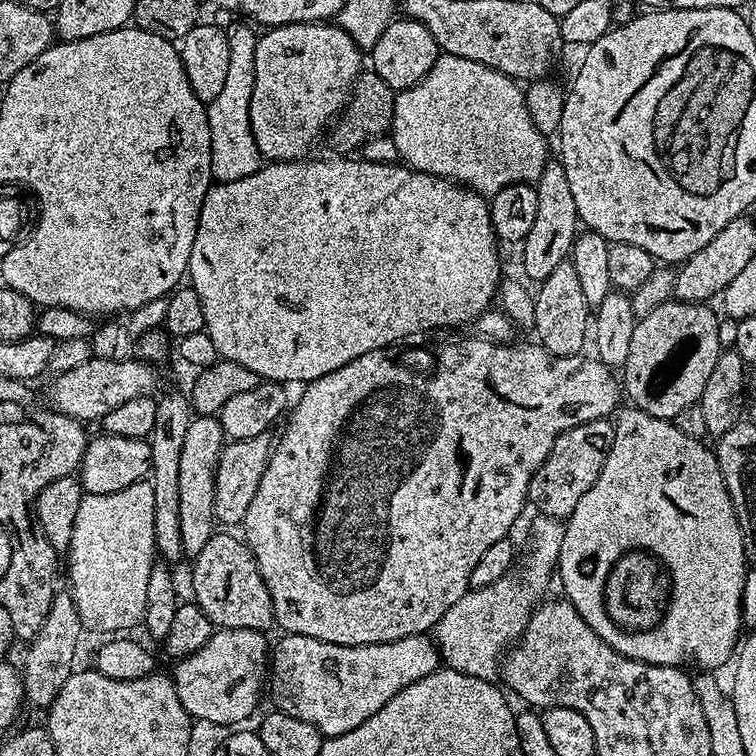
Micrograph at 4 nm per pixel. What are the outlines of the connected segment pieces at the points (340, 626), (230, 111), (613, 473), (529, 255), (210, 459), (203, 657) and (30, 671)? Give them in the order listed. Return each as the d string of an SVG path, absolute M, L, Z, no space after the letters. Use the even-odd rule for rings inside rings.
M475 338L476 340L460 340L457 344L448 344L444 349L435 353L435 369L429 373L416 372L401 362L391 364L387 360L383 351L371 352L370 354L362 354L362 358L354 358L354 362L346 362L346 366L342 366L338 370L334 370L330 374L326 374L317 380L307 381L304 393L300 396L300 401L291 405L290 411L287 413L286 421L288 425L284 428L284 433L278 436L275 441L272 457L268 459L266 470L262 474L262 482L258 482L258 494L254 494L254 502L250 502L250 510L246 510L246 518L242 525L242 539L247 544L249 550L252 551L252 557L256 560L258 570L262 574L262 582L266 582L266 590L270 590L270 598L274 606L274 614L272 619L275 627L281 633L289 636L305 636L306 638L318 638L322 642L334 642L342 646L362 646L363 644L381 644L382 642L394 642L398 638L406 638L407 636L422 636L431 633L436 627L436 623L442 618L442 614L446 614L446 610L450 610L450 606L454 606L454 602L458 602L458 598L462 598L470 591L468 583L470 582L470 573L473 572L476 563L482 559L482 553L490 546L494 546L494 542L505 539L509 535L508 531L516 524L516 519L520 516L520 511L526 508L528 504L528 487L530 486L530 478L534 478L534 474L542 466L542 462L546 462L546 458L552 453L552 447L557 438L559 438L566 430L570 430L574 426L582 426L591 420L603 420L611 417L617 411L618 405L622 400L622 388L614 377L613 369L608 368L601 360L593 358L588 354L578 356L555 356L547 352L539 342L531 342L532 344L516 344L517 342L497 342L487 338Z
M247 23L227 29L230 46L230 67L218 98L207 101L210 122L210 170L215 183L238 182L262 167L254 130L250 130L250 94L254 94L254 50L257 33L247 28ZM245 24L245 25L244 25Z
M635 406L621 407L615 413L614 446L610 446L610 454L606 454L606 462L602 466L602 474L598 474L598 482L582 494L578 506L574 506L572 515L564 526L562 550L558 573L562 576L563 595L575 606L578 614L618 654L631 660L641 660L647 664L670 664L673 666L689 666L697 664L700 670L716 670L724 663L733 659L741 639L742 617L740 603L742 602L742 586L746 571L746 557L742 530L738 526L738 518L734 514L734 506L730 502L730 494L726 490L726 482L722 478L722 470L716 461L716 453L711 447L707 448L704 440L695 440L682 430L678 430L671 420L654 418Z
M549 159L542 174L534 181L538 194L538 214L534 218L534 226L530 226L530 234L526 234L520 260L524 263L524 272L533 282L550 278L558 266L562 266L572 255L572 243L578 235L578 217L574 206L574 197L570 190L570 182L566 182L566 170L559 159Z
M196 416L186 430L178 469L178 524L182 526L182 550L185 557L195 558L218 531L214 510L214 482L218 458L225 443L226 437L217 417Z
M245 628L219 629L202 649L177 661L172 677L178 698L192 719L234 728L255 712L268 676L270 642L266 637L264 632Z
M60 590L52 598L50 614L46 614L46 622L42 622L42 630L27 645L28 653L24 656L22 675L24 694L27 703L34 707L47 710L52 707L58 690L70 678L74 671L72 663L76 660L76 647L80 644L80 632L85 626L78 618L78 606L74 602L71 591Z

